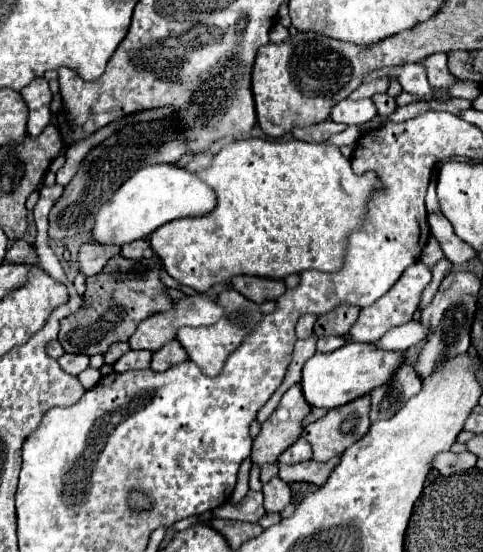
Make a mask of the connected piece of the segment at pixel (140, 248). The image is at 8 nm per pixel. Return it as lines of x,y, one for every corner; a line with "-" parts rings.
136,240
130,244
122,246
122,256
124,258
132,258
132,260
140,260
140,258
150,258
154,254
154,250
150,248
148,240

